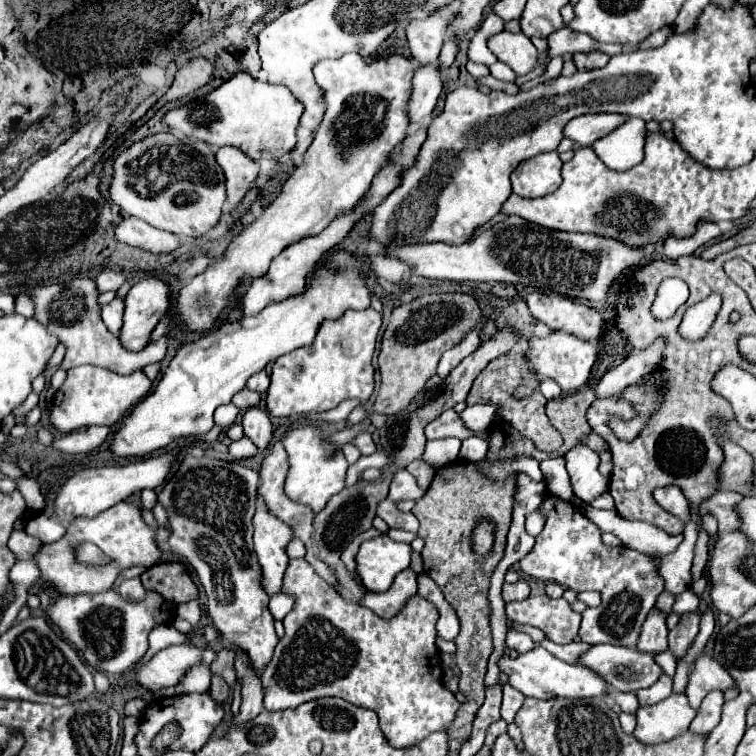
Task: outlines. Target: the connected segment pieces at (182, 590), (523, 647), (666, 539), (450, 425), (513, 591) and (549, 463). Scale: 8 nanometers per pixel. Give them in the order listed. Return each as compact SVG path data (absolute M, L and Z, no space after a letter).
M161 563L159 567L151 567L141 575L141 583L147 591L155 591L175 605L197 599L197 587L183 563Z
M509 627L507 629L507 647L515 649L517 653L525 653L525 651L531 651L535 645L533 645L533 639L525 631L517 631L517 629Z
M585 507L585 515L601 529L617 535L621 543L629 549L635 549L645 555L673 553L682 541L682 534L665 535L661 529L645 525L641 521L625 521L617 515L615 509L599 511Z
M449 409L449 411L443 411L435 421L431 421L427 427L425 427L425 437L429 441L435 441L435 439L443 439L443 437L457 437L457 439L467 439L469 437L476 436L481 437L485 441L489 441L490 432L485 431L471 431L463 425L463 421L459 419L459 415Z
M519 579L513 585L511 583L503 585L503 599L505 599L505 603L509 603L509 601L523 601L525 597L529 597L529 593L531 593L531 587L523 579Z
M561 457L547 459L545 463L541 463L541 473L547 475L547 479L543 479L543 483L547 483L545 487L551 495L573 503L573 489L569 483L569 475L565 471L565 463L561 463Z

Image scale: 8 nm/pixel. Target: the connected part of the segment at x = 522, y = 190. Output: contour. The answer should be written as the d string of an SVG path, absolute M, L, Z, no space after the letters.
M557 151L521 161L511 173L513 193L521 197L545 197L561 185L561 159Z

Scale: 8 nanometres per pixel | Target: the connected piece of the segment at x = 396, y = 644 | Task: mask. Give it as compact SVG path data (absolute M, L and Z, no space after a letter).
M291 559L287 571L285 571L285 579L283 579L283 591L291 593L297 597L297 603L293 607L293 611L283 619L283 625L285 625L285 635L283 639L277 643L275 647L275 655L273 659L269 661L269 665L263 669L261 673L261 683L263 683L263 695L265 695L265 709L267 711L285 711L285 709L295 709L299 707L301 703L307 703L311 699L319 699L319 697L339 697L339 699L345 699L357 707L365 707L365 709L373 709L377 715L379 715L379 727L381 731L385 733L387 741L395 747L411 747L413 743L425 739L429 733L433 731L443 731L451 721L453 721L453 715L459 707L459 701L455 699L453 693L449 693L443 685L443 675L441 675L441 665L439 665L439 649L435 647L435 639L437 639L437 619L439 619L439 611L433 603L429 603L427 599L419 597L419 595L413 595L411 599L407 599L405 607L393 615L391 619L383 619L379 617L377 613L373 613L371 609L367 607L361 607L361 605L355 605L355 603L349 603L345 601L333 587L329 587L329 583L325 583L317 573L315 569L305 561L305 559Z

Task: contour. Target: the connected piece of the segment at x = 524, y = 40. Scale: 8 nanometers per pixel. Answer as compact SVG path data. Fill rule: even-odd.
M501 31L489 37L487 47L497 55L499 61L509 65L517 75L527 75L537 65L539 51L523 33Z

